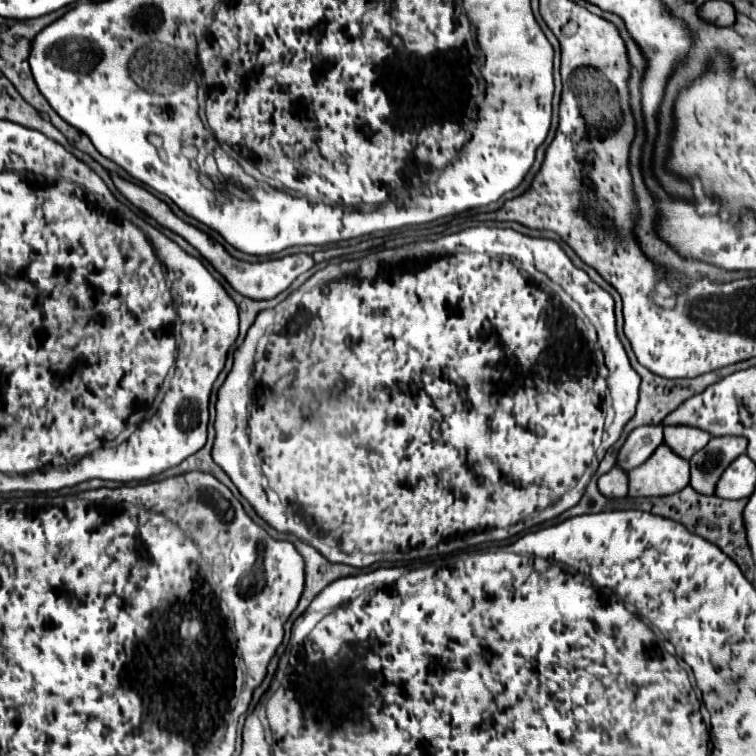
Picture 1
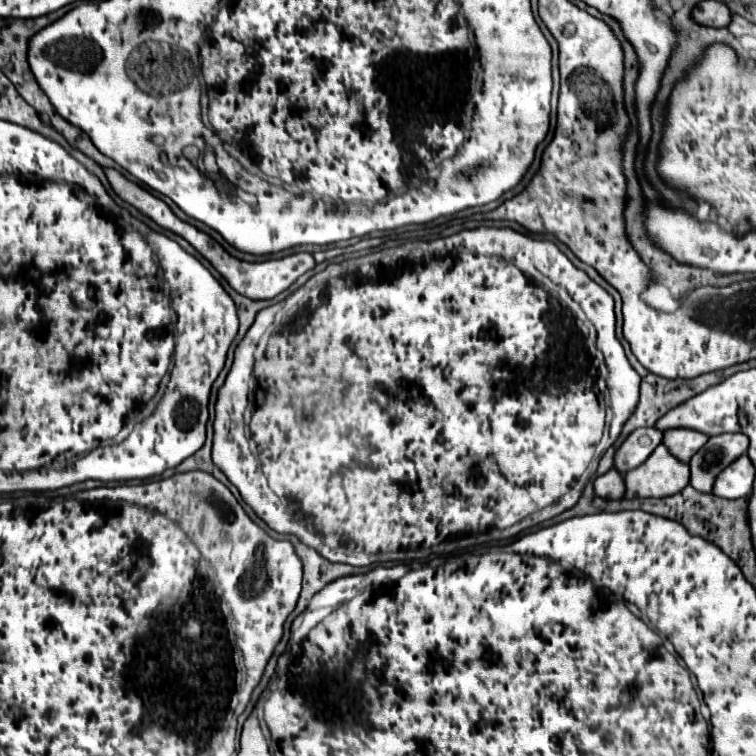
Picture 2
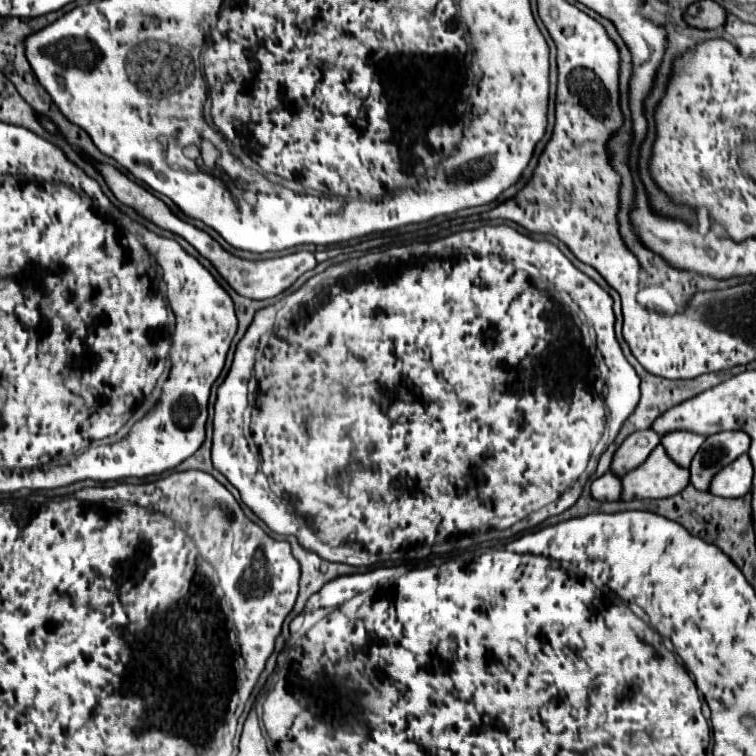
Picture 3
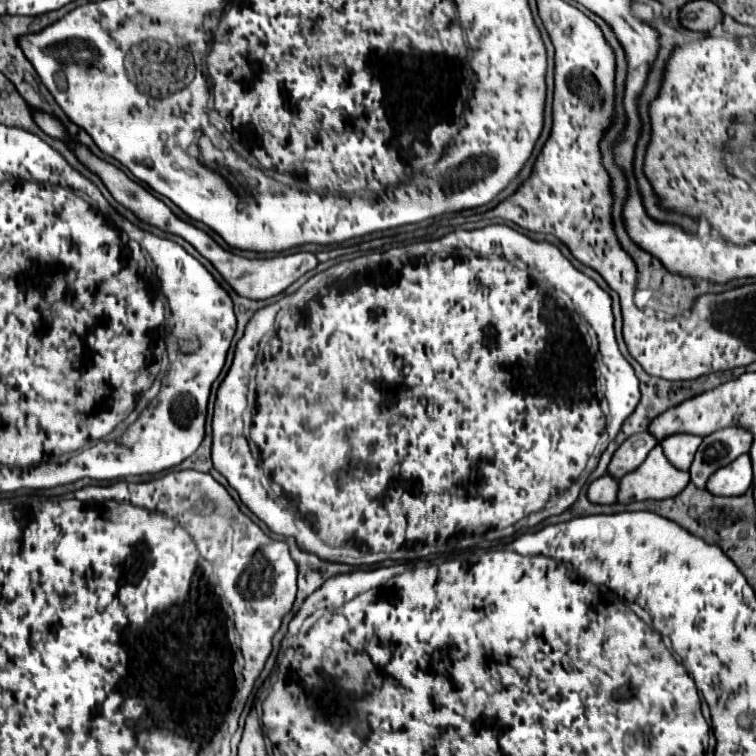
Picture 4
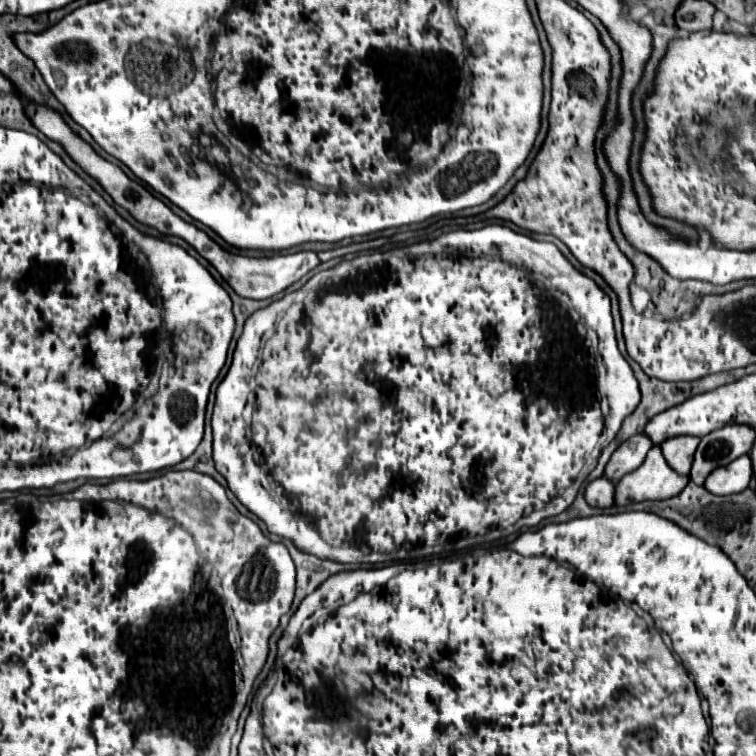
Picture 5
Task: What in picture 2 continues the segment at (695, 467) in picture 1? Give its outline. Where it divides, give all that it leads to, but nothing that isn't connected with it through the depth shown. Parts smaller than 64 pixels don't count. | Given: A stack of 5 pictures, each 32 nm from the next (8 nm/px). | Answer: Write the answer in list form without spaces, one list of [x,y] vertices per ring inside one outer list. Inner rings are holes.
[[[742,432],[710,436],[708,442],[690,460],[690,484],[700,492],[712,492],[716,476],[746,450],[748,436]]]

